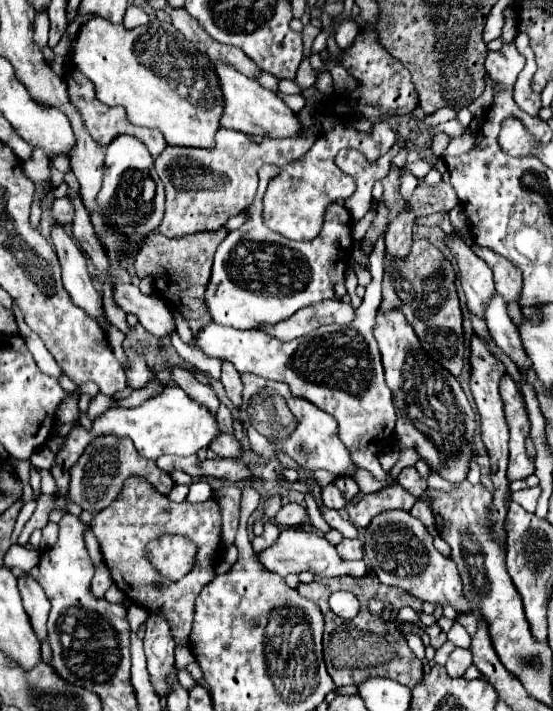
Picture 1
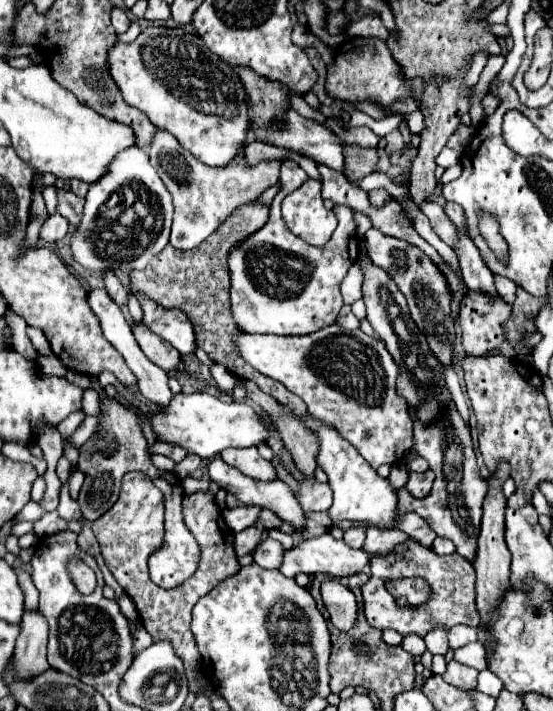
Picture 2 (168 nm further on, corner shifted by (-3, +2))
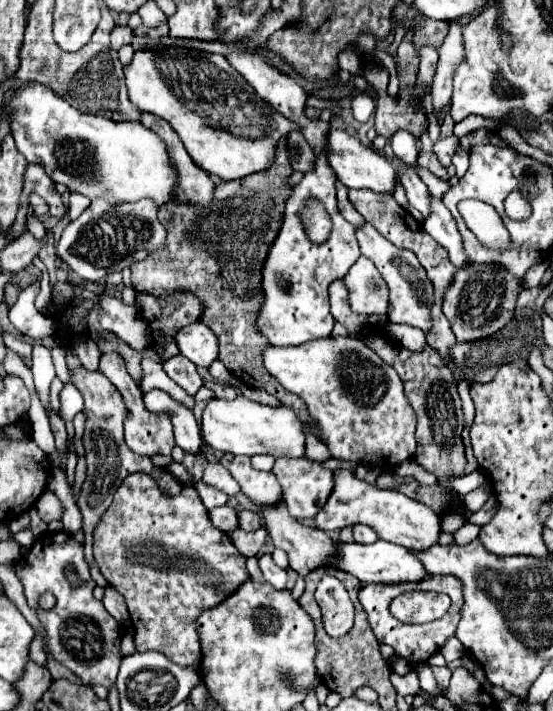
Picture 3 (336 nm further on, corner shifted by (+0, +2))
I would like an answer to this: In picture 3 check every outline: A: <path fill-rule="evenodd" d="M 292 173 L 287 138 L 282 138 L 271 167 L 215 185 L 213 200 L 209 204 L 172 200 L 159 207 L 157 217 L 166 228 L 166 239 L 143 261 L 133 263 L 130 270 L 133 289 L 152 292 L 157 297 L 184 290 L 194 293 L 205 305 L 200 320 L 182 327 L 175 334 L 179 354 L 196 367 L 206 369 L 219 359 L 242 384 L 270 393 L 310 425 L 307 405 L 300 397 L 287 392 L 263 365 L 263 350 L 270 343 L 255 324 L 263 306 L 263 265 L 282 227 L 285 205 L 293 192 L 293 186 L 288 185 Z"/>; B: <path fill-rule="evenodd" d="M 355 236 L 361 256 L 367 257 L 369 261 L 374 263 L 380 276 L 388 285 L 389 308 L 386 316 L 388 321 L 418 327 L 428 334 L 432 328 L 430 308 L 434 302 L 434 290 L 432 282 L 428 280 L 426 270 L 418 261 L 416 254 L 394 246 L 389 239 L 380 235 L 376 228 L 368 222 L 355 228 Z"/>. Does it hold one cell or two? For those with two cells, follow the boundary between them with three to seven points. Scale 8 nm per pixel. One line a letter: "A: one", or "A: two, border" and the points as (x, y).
A: two, border (198, 320), (202, 321), (215, 334), (218, 342), (218, 358)
B: one

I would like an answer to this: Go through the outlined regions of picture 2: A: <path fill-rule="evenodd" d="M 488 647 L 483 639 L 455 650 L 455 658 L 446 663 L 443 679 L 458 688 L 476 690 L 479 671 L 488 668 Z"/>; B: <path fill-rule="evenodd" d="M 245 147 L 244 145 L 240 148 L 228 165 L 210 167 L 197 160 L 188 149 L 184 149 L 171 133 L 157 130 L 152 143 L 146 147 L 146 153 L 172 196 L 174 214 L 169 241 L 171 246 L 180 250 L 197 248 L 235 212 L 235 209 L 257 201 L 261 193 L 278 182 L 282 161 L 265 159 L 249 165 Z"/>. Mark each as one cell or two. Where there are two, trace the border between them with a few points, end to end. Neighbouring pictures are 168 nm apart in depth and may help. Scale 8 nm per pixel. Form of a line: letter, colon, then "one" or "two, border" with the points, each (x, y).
A: two, border (454, 658), (473, 666), (478, 671)
B: one

